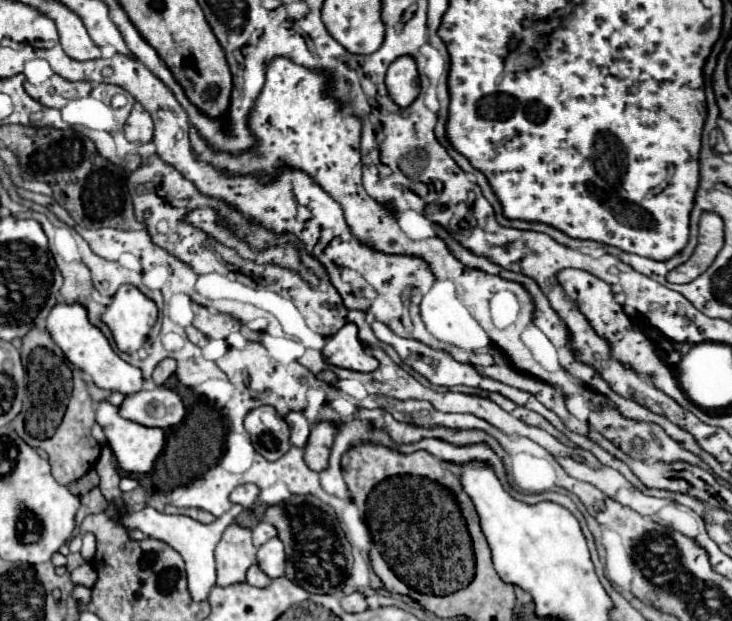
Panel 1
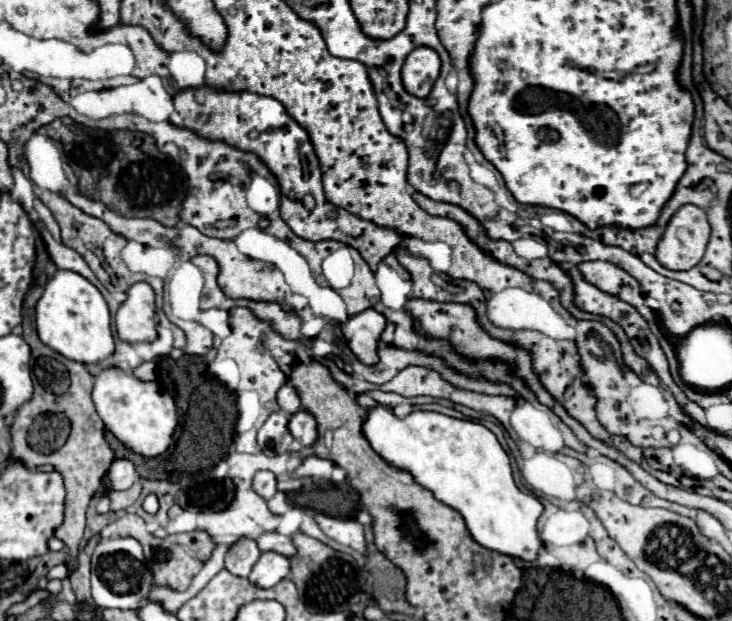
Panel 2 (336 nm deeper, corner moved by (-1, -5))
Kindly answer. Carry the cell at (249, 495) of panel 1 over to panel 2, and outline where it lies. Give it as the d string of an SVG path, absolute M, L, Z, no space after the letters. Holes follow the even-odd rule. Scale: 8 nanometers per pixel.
M259 471L253 479L253 489L267 501L277 493L277 479L271 471Z

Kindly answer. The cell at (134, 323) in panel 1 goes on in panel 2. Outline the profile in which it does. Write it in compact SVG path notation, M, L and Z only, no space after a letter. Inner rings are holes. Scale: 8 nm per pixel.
M135 283L129 287L127 299L115 315L115 327L117 335L127 343L157 339L155 293L149 283Z

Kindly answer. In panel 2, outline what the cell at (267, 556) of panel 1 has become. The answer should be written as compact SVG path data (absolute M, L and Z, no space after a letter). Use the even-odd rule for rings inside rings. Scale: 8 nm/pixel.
M261 553L259 561L249 573L249 581L255 587L269 589L289 575L289 559L279 553Z

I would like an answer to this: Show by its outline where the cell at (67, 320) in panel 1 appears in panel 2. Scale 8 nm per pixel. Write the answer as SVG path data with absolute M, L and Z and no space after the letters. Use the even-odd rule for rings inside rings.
M55 271L35 305L35 325L41 341L53 351L79 363L97 363L115 349L111 317L99 289L73 271Z

